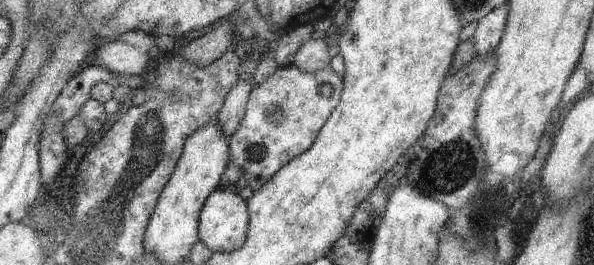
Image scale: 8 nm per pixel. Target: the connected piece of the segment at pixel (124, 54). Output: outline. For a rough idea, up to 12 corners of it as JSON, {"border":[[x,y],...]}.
{"border":[[120,40],[94,48],[96,65],[142,75],[150,57]]}

